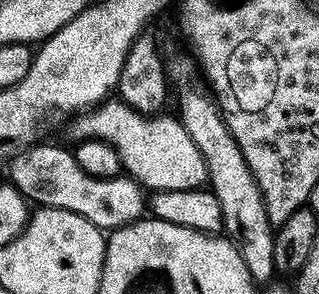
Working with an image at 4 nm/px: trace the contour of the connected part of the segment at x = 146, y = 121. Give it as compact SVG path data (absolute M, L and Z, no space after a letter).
M109 98L71 121L73 141L104 140L118 150L123 171L152 192L190 190L209 183L207 163L175 115L144 115L119 98Z

